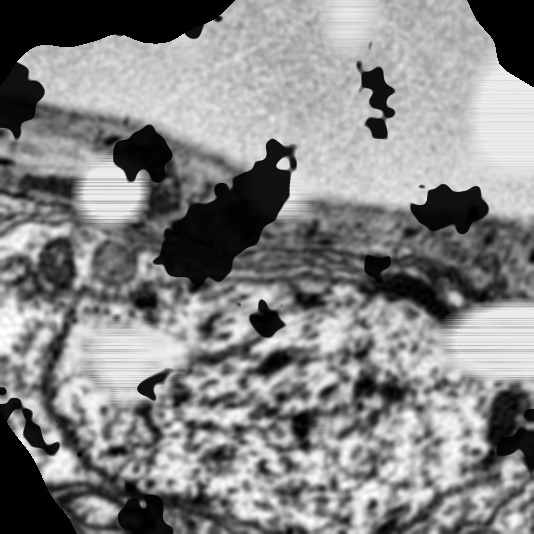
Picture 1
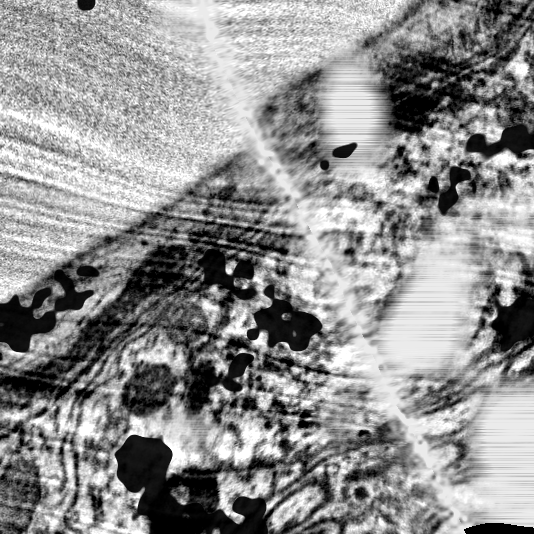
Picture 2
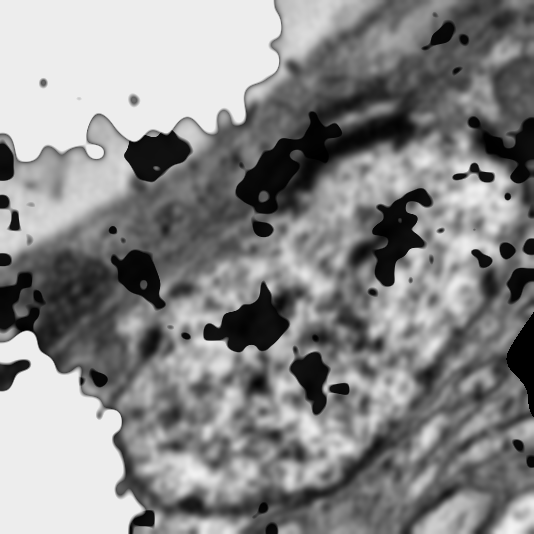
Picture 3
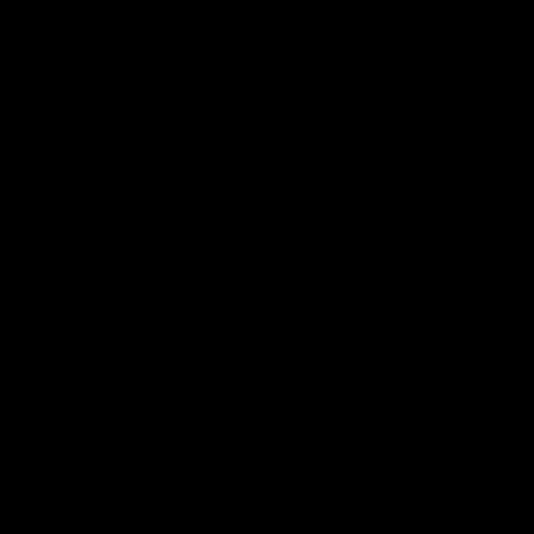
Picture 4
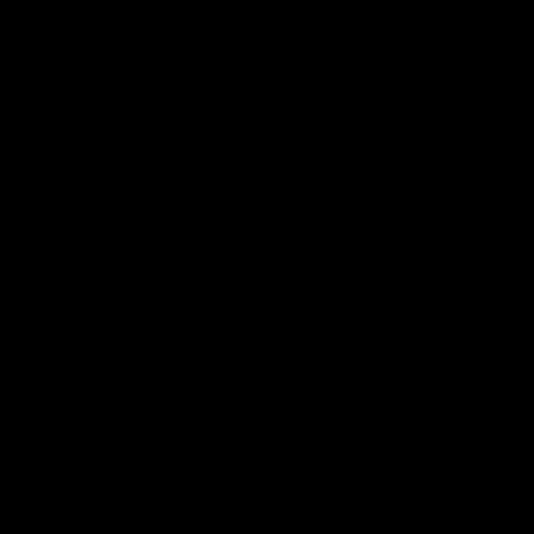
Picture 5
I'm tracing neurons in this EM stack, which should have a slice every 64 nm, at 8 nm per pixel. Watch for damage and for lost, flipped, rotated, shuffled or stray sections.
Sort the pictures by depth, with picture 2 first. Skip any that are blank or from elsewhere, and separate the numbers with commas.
2, 3, 1

